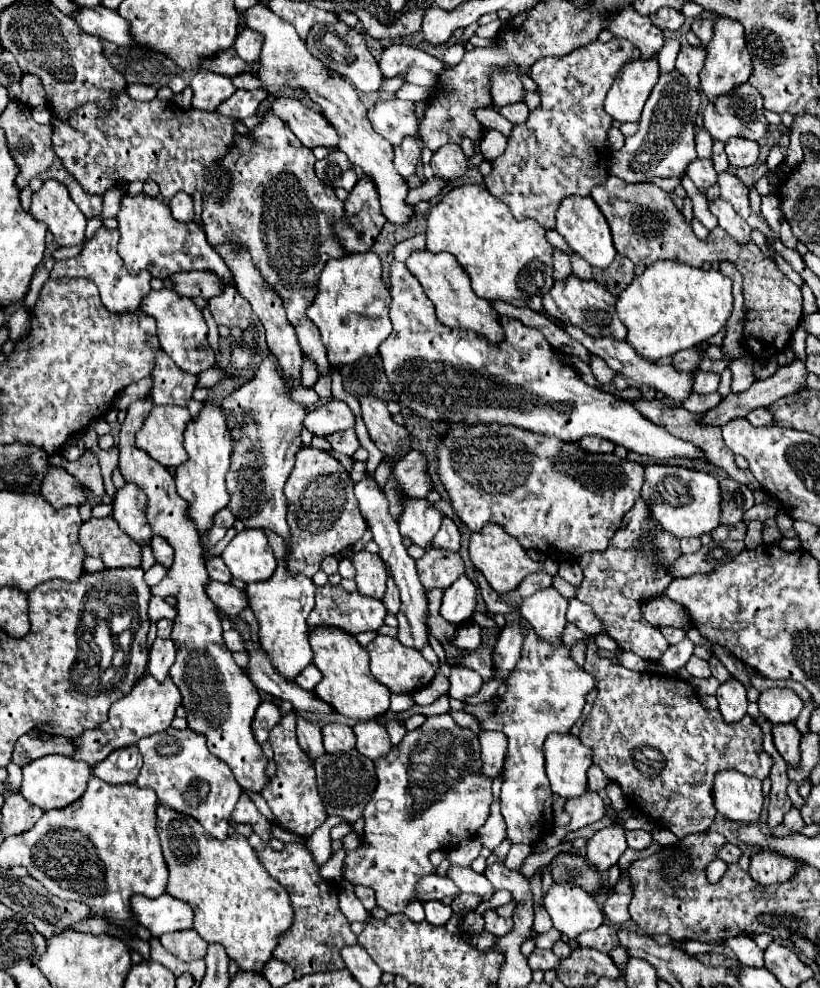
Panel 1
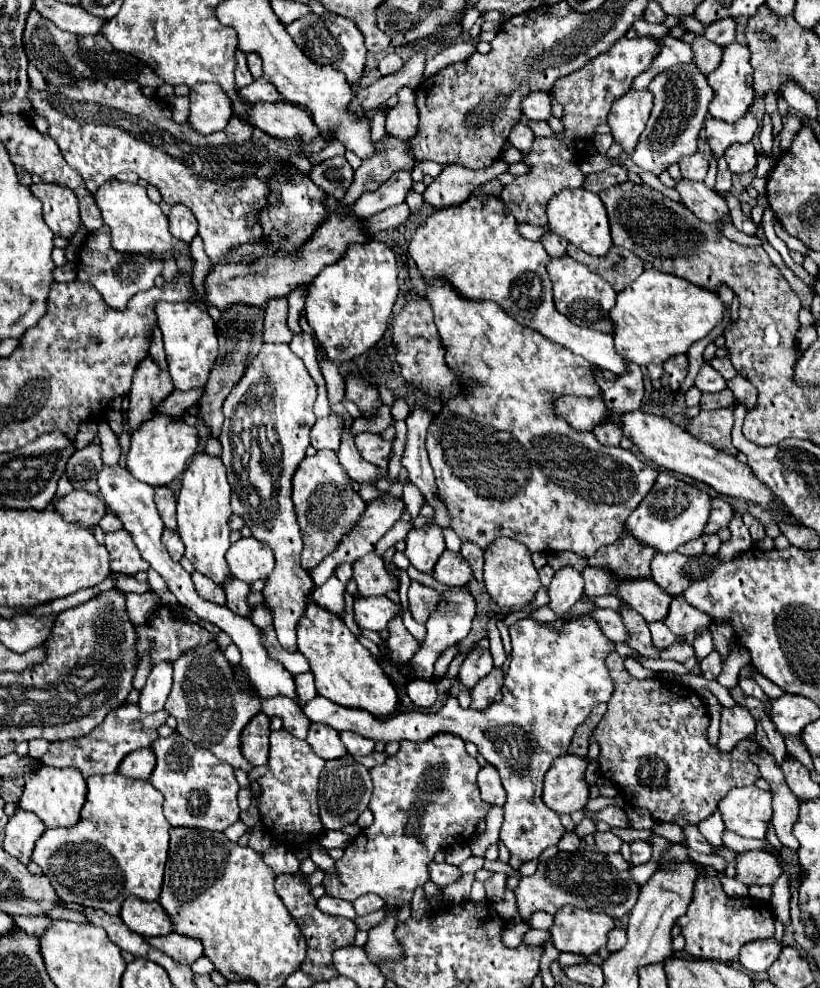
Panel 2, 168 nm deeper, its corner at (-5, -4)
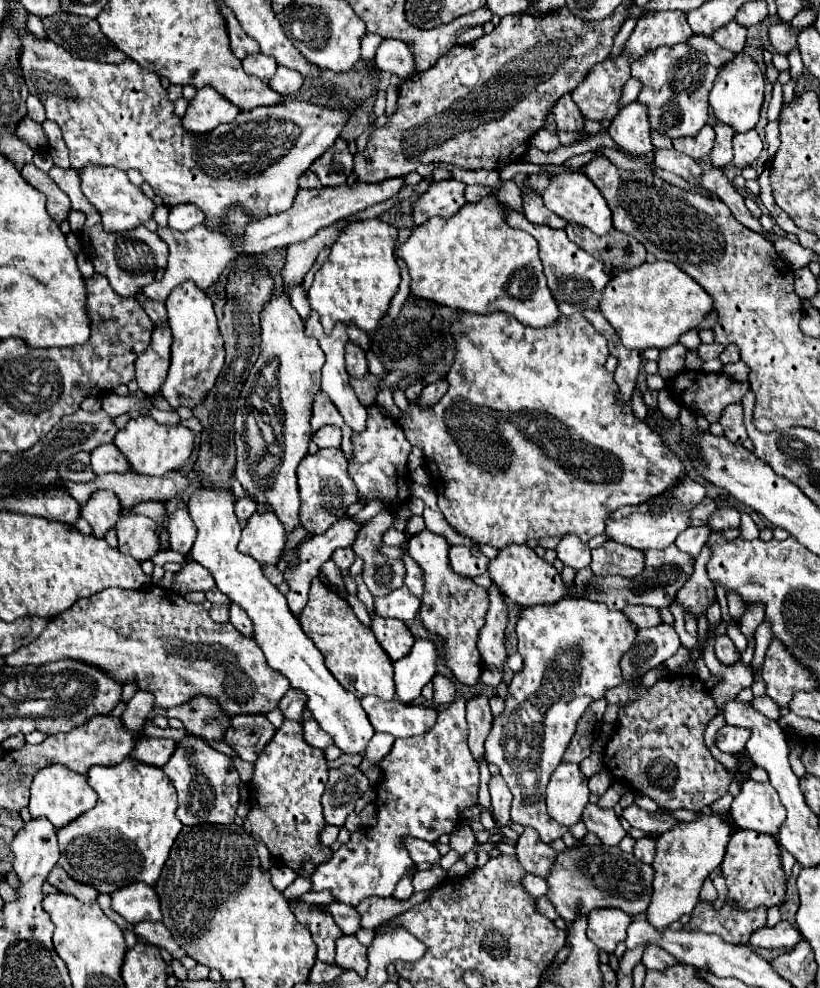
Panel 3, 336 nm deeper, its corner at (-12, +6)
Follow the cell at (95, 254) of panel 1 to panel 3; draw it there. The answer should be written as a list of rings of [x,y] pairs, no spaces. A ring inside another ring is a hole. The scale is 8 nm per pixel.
[[[51,167],[49,171],[51,179],[69,195],[71,199],[71,207],[77,211],[83,211],[87,215],[85,227],[79,233],[79,241],[83,247],[83,253],[91,259],[95,273],[105,275],[111,283],[111,287],[115,289],[115,293],[119,293],[121,297],[131,297],[135,295],[141,287],[149,285],[155,279],[155,271],[157,269],[165,269],[167,265],[167,243],[157,235],[151,233],[147,227],[139,227],[139,229],[131,229],[127,233],[107,233],[101,225],[101,217],[99,211],[87,201],[87,197],[81,191],[81,183],[79,183],[79,173],[75,169],[63,169],[63,167]]]

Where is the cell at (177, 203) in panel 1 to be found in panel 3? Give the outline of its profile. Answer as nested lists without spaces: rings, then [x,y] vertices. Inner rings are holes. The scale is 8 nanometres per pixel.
[[[191,203],[175,205],[169,211],[169,227],[175,229],[175,231],[189,231],[189,229],[193,229],[195,225],[199,225],[203,221],[205,221],[203,213]]]

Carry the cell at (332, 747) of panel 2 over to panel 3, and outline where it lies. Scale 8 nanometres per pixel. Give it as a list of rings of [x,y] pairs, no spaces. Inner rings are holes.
[[[309,709],[303,711],[303,731],[305,731],[305,733],[303,733],[305,741],[307,741],[311,747],[325,749],[325,747],[333,745],[333,737],[327,735],[327,733],[319,727],[319,723],[315,721],[315,717],[313,717],[313,713],[311,713]]]

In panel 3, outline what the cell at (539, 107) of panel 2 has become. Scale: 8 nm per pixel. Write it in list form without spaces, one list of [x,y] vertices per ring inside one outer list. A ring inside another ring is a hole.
[[[569,93],[557,99],[557,103],[551,109],[551,115],[555,117],[559,131],[581,131],[583,129],[583,115],[579,113],[579,107],[571,101]]]

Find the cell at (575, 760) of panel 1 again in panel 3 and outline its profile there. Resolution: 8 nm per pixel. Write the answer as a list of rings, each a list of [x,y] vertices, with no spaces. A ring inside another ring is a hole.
[[[561,763],[547,785],[549,815],[561,825],[575,825],[589,801],[587,777],[577,763]]]

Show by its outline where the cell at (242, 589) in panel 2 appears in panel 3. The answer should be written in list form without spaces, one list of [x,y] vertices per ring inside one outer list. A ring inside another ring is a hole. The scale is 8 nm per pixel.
[[[231,605],[231,625],[239,629],[243,635],[253,635],[253,621],[247,617],[247,613],[239,605]]]

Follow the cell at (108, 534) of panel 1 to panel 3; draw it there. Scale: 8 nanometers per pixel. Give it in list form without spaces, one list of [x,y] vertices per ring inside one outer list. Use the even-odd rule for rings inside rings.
[[[143,515],[121,517],[117,521],[117,539],[119,551],[131,555],[137,561],[151,559],[159,549],[159,537],[155,533],[155,521]]]

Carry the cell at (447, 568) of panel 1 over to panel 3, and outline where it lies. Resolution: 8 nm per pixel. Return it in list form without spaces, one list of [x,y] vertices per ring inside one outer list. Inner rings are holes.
[[[451,547],[449,549],[449,561],[455,573],[463,575],[463,577],[475,577],[487,571],[489,559],[479,553],[477,549],[469,549],[469,547]]]

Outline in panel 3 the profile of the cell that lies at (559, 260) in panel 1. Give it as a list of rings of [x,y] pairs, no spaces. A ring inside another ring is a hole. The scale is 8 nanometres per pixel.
[[[523,191],[523,209],[525,209],[525,217],[531,223],[547,225],[553,229],[565,229],[567,227],[567,221],[563,221],[559,215],[545,209],[541,195],[537,195],[533,191]]]

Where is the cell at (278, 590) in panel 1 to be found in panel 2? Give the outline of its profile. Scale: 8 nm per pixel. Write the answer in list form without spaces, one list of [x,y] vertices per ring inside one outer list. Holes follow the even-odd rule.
[[[262,345],[256,357],[246,367],[244,377],[232,389],[232,393],[224,401],[224,425],[220,433],[222,443],[222,463],[228,471],[228,483],[232,487],[232,511],[244,519],[256,539],[266,541],[274,553],[274,571],[268,575],[264,587],[264,603],[270,607],[274,615],[274,629],[278,633],[278,641],[284,649],[296,651],[296,623],[302,617],[310,597],[312,579],[308,571],[300,565],[302,553],[302,537],[300,527],[294,513],[292,503],[292,475],[298,469],[300,461],[306,457],[306,449],[310,447],[310,429],[316,421],[314,417],[314,401],[316,401],[316,383],[312,381],[308,369],[302,359],[296,357],[288,345]]]

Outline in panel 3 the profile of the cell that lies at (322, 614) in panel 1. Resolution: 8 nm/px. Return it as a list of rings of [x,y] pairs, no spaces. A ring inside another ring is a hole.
[[[405,585],[385,597],[375,597],[377,615],[401,619],[401,621],[411,621],[417,615],[419,605],[421,605],[421,601],[415,595],[411,595]]]

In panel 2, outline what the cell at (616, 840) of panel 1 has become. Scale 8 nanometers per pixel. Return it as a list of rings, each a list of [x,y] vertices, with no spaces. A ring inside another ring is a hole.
[[[594,831],[594,841],[602,853],[616,853],[616,851],[620,851],[620,845],[622,845],[622,841],[610,831],[608,833]]]

